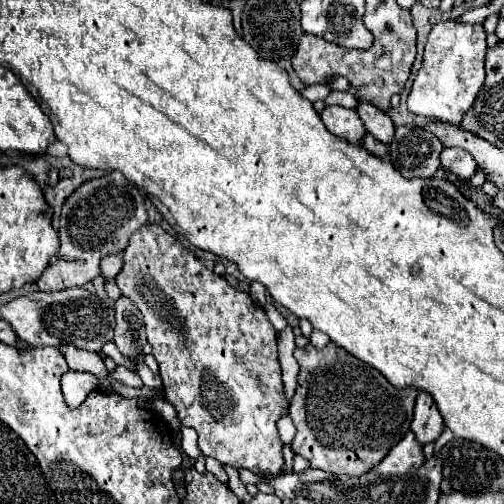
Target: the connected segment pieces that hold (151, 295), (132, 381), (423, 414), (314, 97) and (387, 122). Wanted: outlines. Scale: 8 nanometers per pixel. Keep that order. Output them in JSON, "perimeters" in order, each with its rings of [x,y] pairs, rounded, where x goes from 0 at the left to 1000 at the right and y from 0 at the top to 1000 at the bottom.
{"perimeters":[[[[284,446],[276,458],[268,458],[268,466],[256,478],[256,490],[244,498],[244,510],[248,510],[248,530],[232,546],[232,565],[236,565],[240,581],[260,589],[272,601],[272,609],[280,613],[284,633],[288,633],[288,649],[292,649],[292,677],[300,681],[304,704],[315,720],[315,744],[323,752],[327,788],[347,804],[359,839],[367,847],[383,847],[391,855],[391,883],[395,883],[399,899],[407,907],[427,907],[435,919],[462,919],[462,927],[470,927],[470,931],[478,931],[478,927],[494,931],[522,950],[554,946],[562,938],[565,911],[562,911],[562,875],[550,855],[550,835],[554,835],[554,827],[569,823],[573,796],[562,776],[558,728],[554,728],[554,712],[550,712],[550,661],[538,649],[526,617],[498,597],[494,581],[482,581],[482,577],[458,569],[446,550],[427,546],[419,534],[411,534],[355,474],[347,474],[343,466],[323,458],[315,446]]],[[[232,728],[220,744],[224,744],[232,756],[240,756],[240,760],[248,760],[248,764],[256,764],[256,768],[268,768],[268,772],[280,772],[280,768],[284,768],[280,748],[276,748],[272,740],[248,732],[248,728]]],[[[831,776],[827,800],[823,800],[823,827],[815,835],[815,855],[823,859],[827,875],[839,883],[863,875],[875,863],[879,847],[883,839],[871,812],[863,808],[859,788],[843,776]]],[[[613,169],[593,185],[597,185],[597,192],[613,196],[617,204],[625,204],[625,200],[637,200],[637,196],[645,196],[653,188],[653,173],[649,169]]],[[[708,204],[708,216],[704,220],[720,236],[728,264],[744,268],[744,276],[752,276],[760,284],[776,284],[780,264],[784,264],[784,248],[780,248],[780,240],[772,236],[768,224],[752,220],[736,204]]]]}

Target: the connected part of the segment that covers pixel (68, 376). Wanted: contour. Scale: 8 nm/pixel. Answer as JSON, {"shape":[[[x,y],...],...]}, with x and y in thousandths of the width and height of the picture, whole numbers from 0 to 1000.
{"shape":[[[133,736],[121,752],[125,764],[125,784],[133,792],[137,808],[157,808],[169,788],[192,772],[196,752],[188,752],[188,744],[181,740],[161,740],[161,736]]]}

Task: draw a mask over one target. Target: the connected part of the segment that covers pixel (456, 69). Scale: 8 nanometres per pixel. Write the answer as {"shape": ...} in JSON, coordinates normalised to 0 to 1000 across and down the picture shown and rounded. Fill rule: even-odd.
{"shape":[[[899,38],[871,42],[855,58],[843,85],[839,129],[808,192],[812,220],[839,232],[887,240],[895,248],[911,248],[962,161],[962,73],[966,65],[958,46],[911,46]]]}

